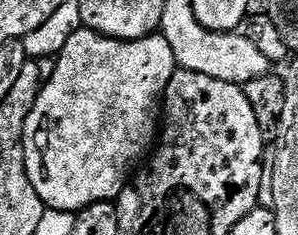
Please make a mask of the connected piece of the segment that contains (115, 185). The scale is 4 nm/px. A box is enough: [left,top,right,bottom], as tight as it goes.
[25,27,179,213]

